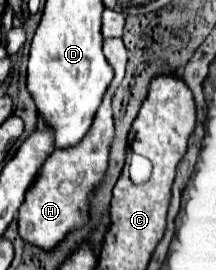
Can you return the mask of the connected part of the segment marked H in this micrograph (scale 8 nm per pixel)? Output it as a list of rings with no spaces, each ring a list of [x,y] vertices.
[[[106,38],[104,40],[104,56],[108,64],[114,68],[116,76],[108,86],[104,100],[94,116],[94,122],[88,134],[76,144],[68,148],[56,148],[44,166],[40,168],[36,180],[26,192],[26,200],[18,212],[18,234],[24,242],[40,246],[44,250],[52,250],[70,230],[82,226],[86,222],[86,202],[88,194],[102,182],[102,176],[108,166],[108,148],[114,136],[114,122],[112,122],[112,108],[110,100],[124,78],[126,68],[126,46],[122,38]]]

